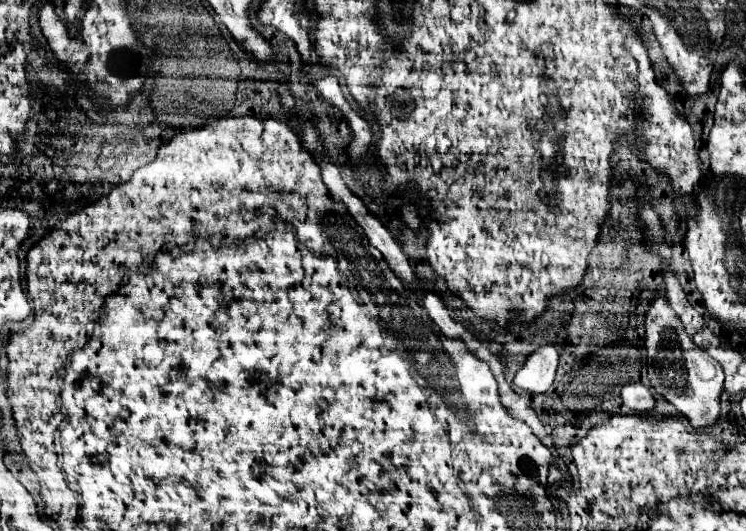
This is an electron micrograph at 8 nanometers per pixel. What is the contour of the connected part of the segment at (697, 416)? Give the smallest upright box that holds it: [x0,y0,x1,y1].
[646,298,724,428]

